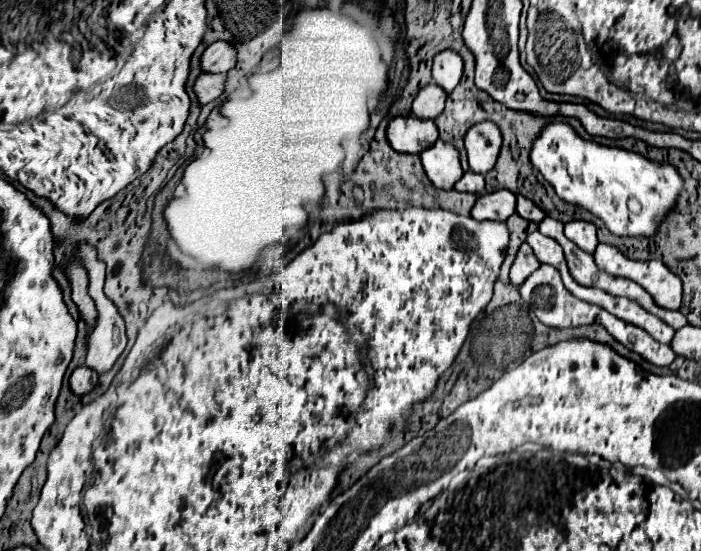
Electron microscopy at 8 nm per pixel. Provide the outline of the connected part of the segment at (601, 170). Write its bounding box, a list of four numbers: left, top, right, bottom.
[530,121,684,237]

